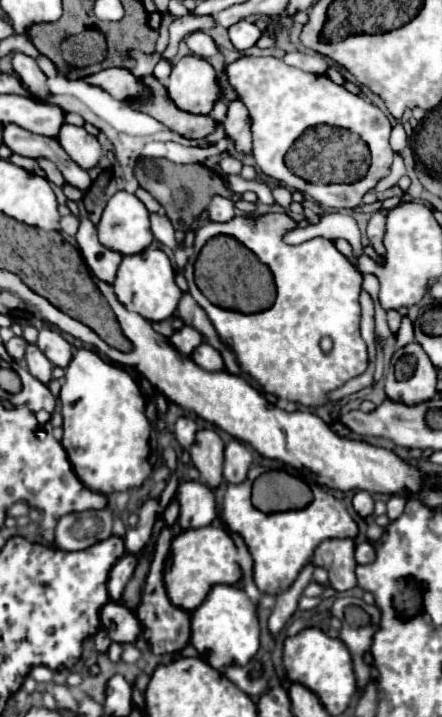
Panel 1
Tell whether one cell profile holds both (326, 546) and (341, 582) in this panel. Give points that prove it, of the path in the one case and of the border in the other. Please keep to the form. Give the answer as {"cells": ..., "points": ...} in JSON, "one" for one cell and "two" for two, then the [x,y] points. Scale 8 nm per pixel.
{"cells":"one","points":[[337,555]]}

